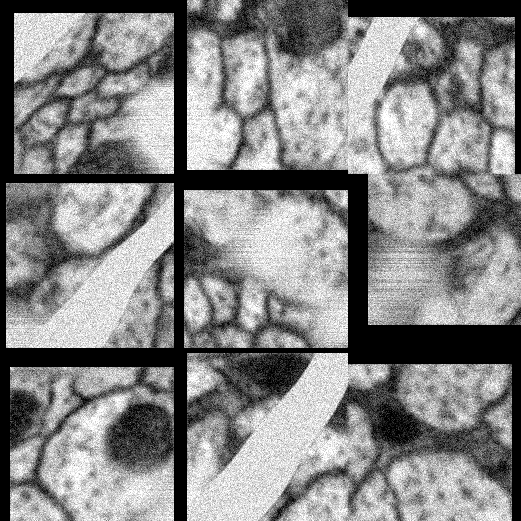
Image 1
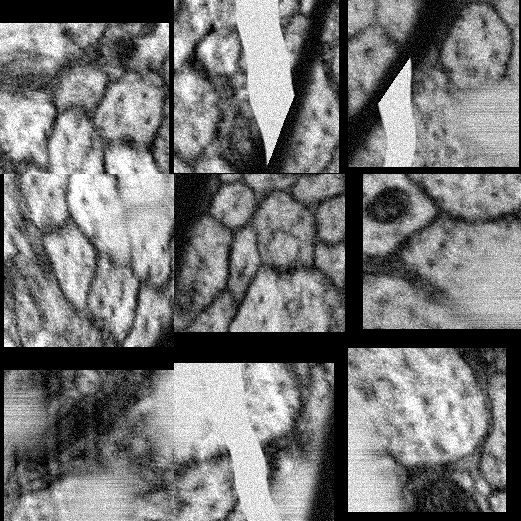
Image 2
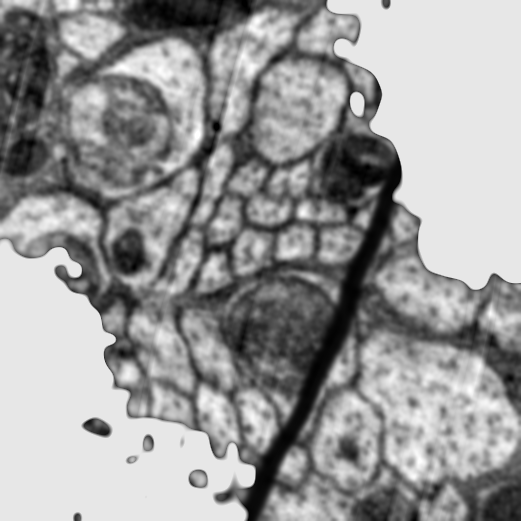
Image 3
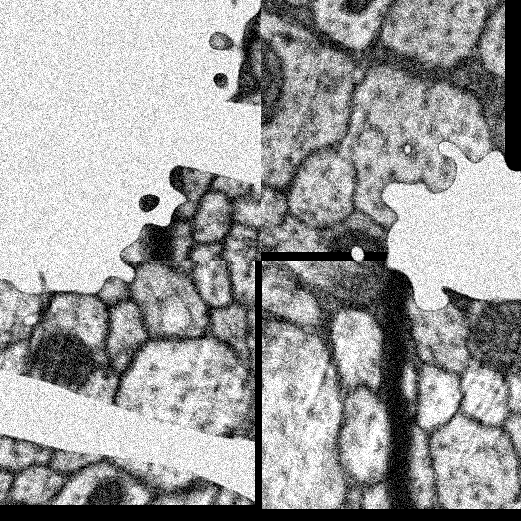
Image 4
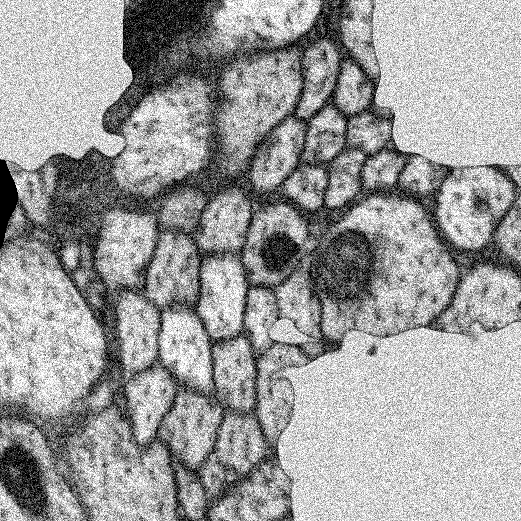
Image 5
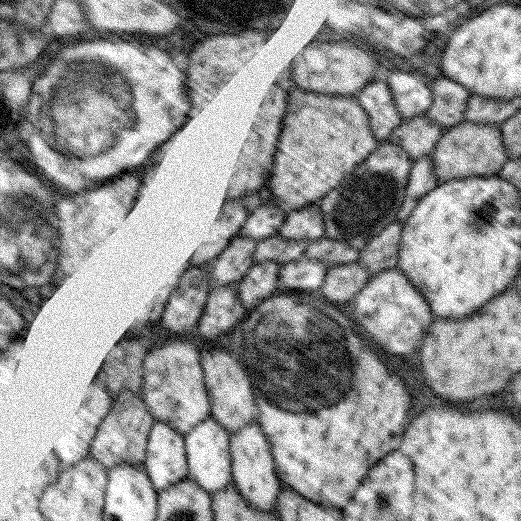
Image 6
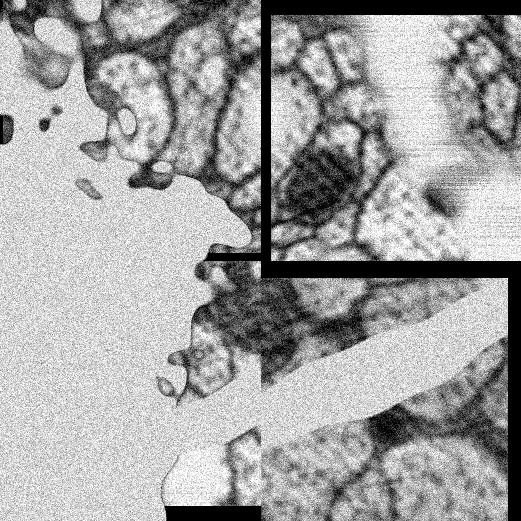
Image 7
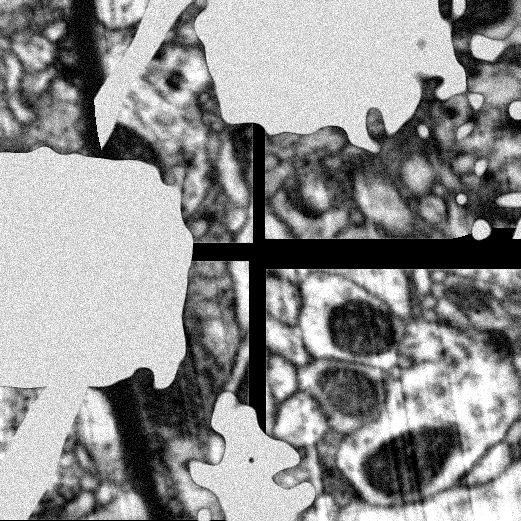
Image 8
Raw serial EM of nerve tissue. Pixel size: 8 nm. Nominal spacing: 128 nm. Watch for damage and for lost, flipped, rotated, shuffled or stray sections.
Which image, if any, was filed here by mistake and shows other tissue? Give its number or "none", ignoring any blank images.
8

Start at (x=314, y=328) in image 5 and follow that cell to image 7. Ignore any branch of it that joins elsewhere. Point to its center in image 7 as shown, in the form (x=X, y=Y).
(x=256, y=489)

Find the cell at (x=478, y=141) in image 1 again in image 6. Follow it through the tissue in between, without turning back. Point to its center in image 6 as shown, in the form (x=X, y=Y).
(x=125, y=436)

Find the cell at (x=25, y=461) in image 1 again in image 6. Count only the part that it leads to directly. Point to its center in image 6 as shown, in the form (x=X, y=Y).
(x=383, y=252)

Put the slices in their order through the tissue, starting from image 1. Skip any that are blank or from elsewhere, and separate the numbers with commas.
1, 7, 6, 3, 4, 2, 5

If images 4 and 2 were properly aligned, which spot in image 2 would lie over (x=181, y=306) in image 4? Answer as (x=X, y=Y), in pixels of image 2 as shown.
(x=287, y=248)

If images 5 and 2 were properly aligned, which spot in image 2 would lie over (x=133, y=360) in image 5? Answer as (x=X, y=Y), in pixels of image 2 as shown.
(x=45, y=191)

